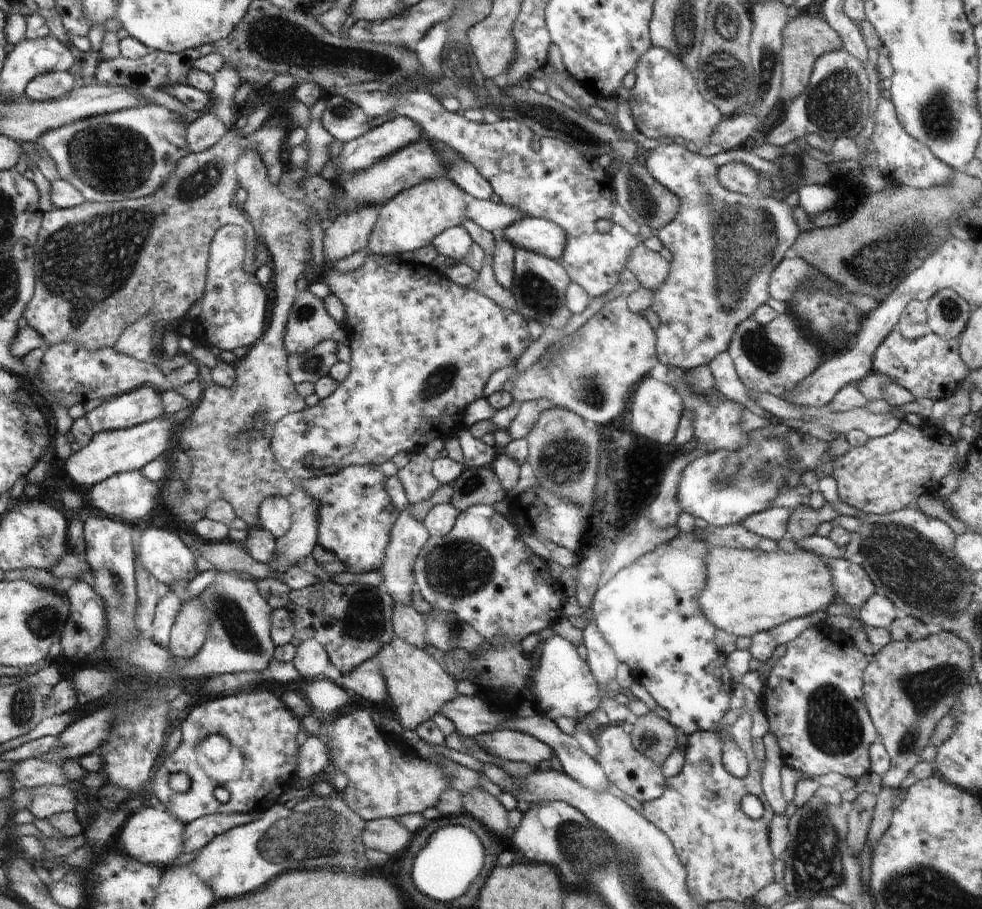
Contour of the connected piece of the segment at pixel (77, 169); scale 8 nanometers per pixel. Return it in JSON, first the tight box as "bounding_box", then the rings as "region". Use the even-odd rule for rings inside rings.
{"bounding_box":[38,104,191,201],"region":[[[142,104],[46,132],[38,143],[56,162],[59,178],[72,182],[87,201],[124,201],[152,196],[170,182],[182,158],[191,154],[188,126],[174,110]]]}

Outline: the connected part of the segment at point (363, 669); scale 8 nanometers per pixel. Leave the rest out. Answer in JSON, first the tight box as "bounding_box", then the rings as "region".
{"bounding_box":[323,658,388,703],"region":[[[375,658],[364,661],[358,668],[346,674],[341,673],[329,660],[323,672],[323,678],[373,703],[378,703],[388,697],[386,678]]]}

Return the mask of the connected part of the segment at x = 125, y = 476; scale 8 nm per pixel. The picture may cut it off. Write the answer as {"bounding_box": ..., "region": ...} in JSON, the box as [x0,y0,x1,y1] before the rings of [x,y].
{"bounding_box":[89,470,162,520],"region":[[[141,470],[122,472],[89,493],[92,508],[122,520],[140,520],[154,510],[162,484],[154,484]]]}

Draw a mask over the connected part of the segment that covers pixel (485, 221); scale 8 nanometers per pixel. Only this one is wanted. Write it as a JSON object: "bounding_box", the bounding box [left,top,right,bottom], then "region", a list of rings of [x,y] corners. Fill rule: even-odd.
{"bounding_box":[466,195,526,234],"region":[[[466,195],[466,220],[474,222],[493,234],[501,232],[504,228],[526,217],[526,212],[514,206],[496,204],[489,199],[477,199],[476,196]]]}

